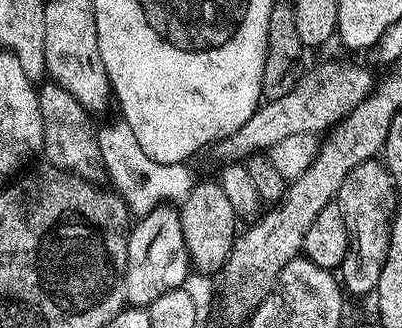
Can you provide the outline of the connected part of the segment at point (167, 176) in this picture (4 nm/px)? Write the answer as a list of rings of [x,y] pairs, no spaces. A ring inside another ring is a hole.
[[[117,120],[114,126],[101,126],[97,131],[97,143],[101,152],[106,173],[112,189],[121,195],[129,208],[130,215],[149,214],[152,210],[166,204],[180,204],[187,200],[193,191],[195,177],[188,170],[188,165],[159,164],[159,160],[151,160],[143,148],[139,148],[139,140],[135,140],[135,132],[123,120]]]

